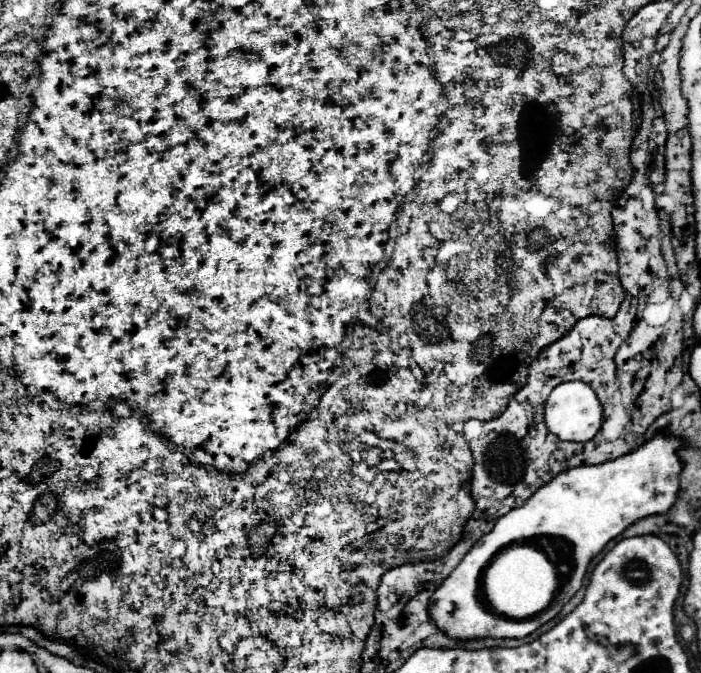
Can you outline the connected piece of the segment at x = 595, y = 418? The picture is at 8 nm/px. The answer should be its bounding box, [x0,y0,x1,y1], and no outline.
[545,380,603,442]

